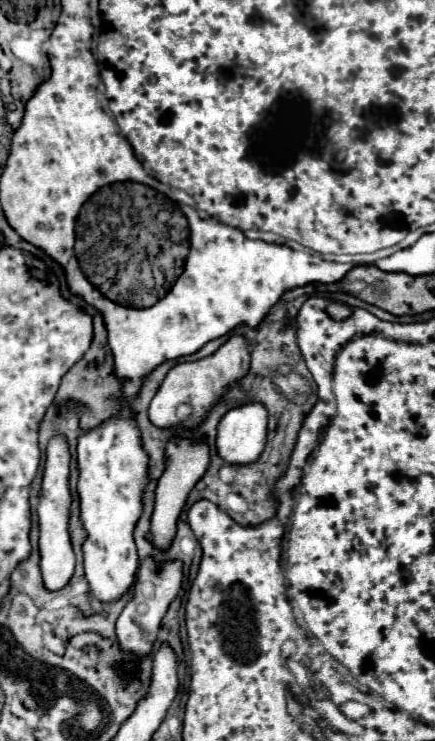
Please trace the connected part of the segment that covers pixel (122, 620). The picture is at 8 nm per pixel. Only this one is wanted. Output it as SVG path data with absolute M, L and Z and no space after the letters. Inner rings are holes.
M146 557L140 561L138 573L136 573L136 583L132 585L134 597L126 603L122 615L116 621L116 633L118 633L120 649L134 651L138 655L148 655L152 651L152 643L156 641L160 621L180 591L182 575L184 573L182 573L182 561L180 559L158 563L152 557Z

